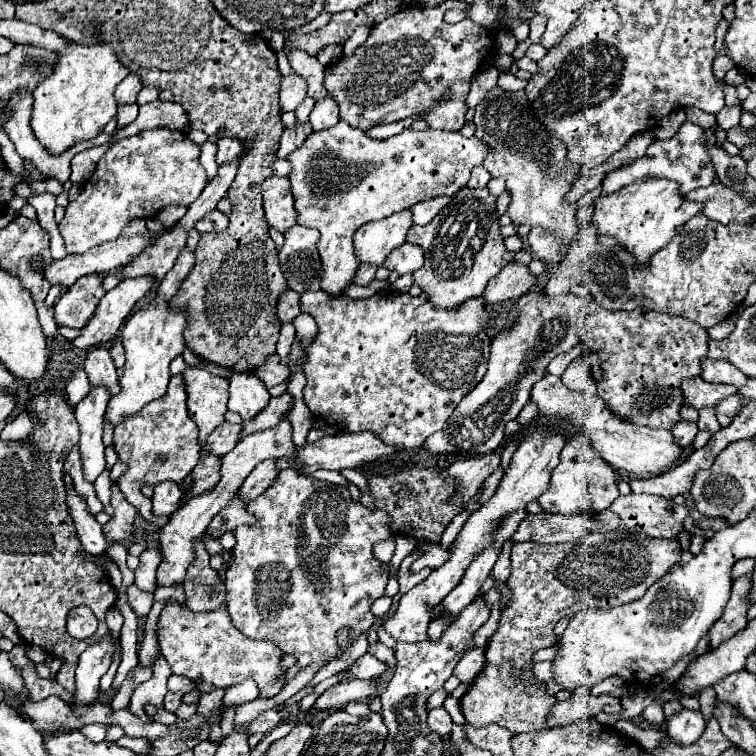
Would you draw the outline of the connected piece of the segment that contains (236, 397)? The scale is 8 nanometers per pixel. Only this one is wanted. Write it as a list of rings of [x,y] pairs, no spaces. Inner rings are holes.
[[[233,373],[229,381],[229,411],[241,415],[243,421],[251,421],[265,409],[271,395],[263,381],[253,373]]]

